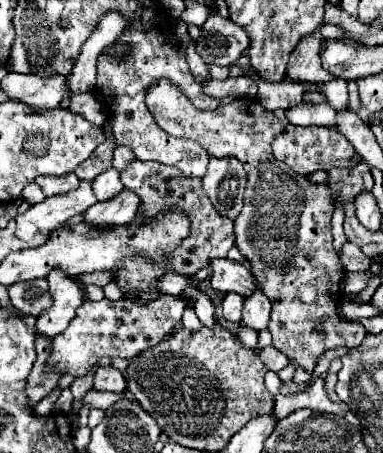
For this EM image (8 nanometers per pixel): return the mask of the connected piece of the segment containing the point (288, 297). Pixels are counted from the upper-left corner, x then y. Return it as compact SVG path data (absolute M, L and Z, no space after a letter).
M159 80L153 84L153 90L147 94L147 106L155 118L155 122L167 130L175 138L197 140L211 156L239 156L243 160L247 172L247 190L245 190L245 206L235 220L235 246L249 260L251 272L257 278L259 288L271 300L271 320L269 332L273 334L273 346L283 352L287 358L299 362L305 370L313 370L317 366L317 358L331 348L345 346L355 348L361 344L365 336L365 328L361 324L343 324L343 318L337 316L339 300L341 300L341 280L345 276L345 268L335 254L333 234L331 234L331 188L327 184L311 184L307 176L295 176L283 162L277 162L271 154L271 142L277 134L277 118L267 114L263 106L249 100L233 100L231 104L219 106L213 112L197 110L191 102L177 104L185 100L185 96L169 82Z

